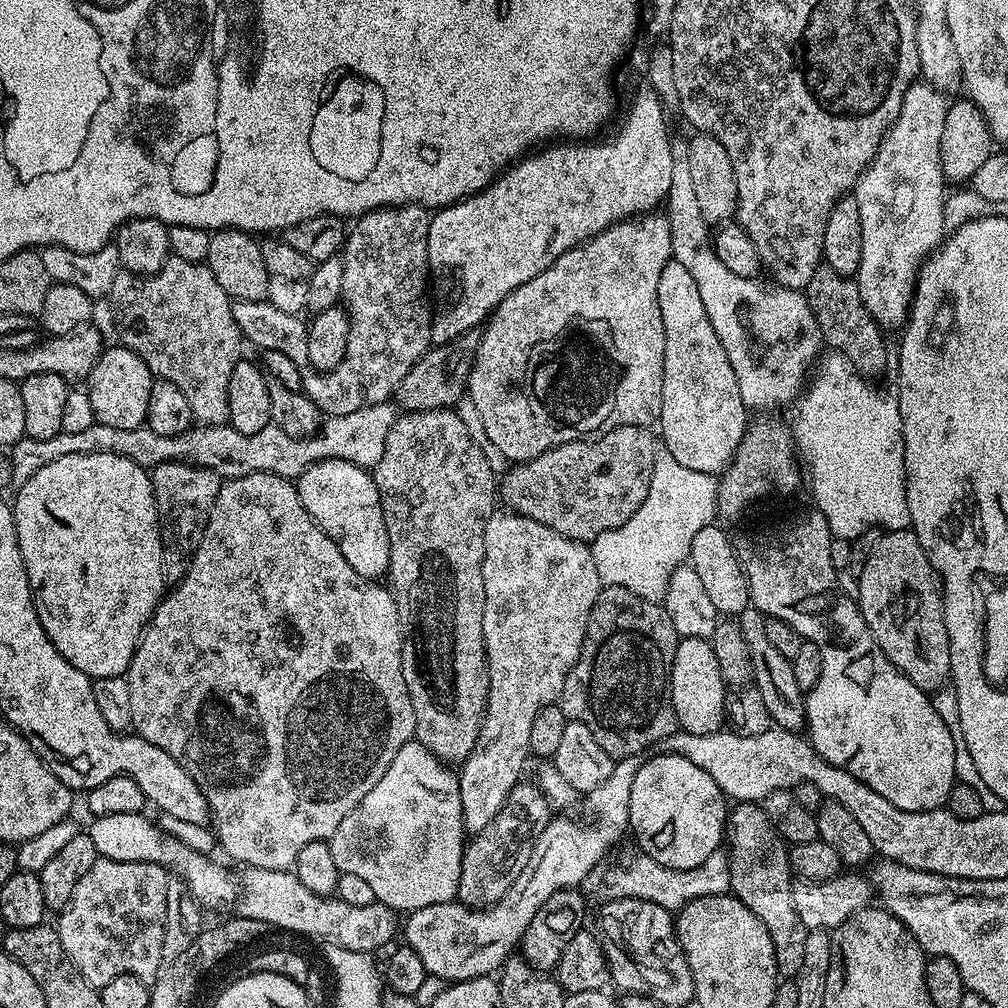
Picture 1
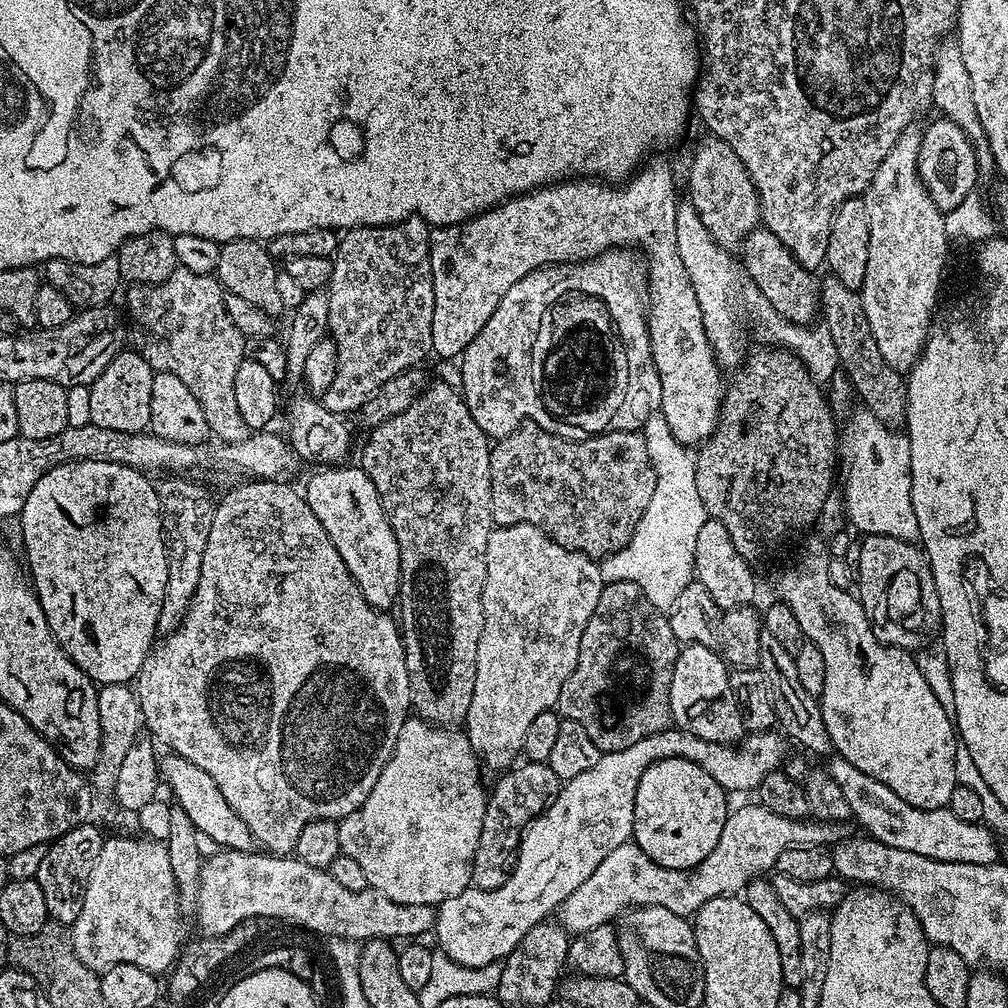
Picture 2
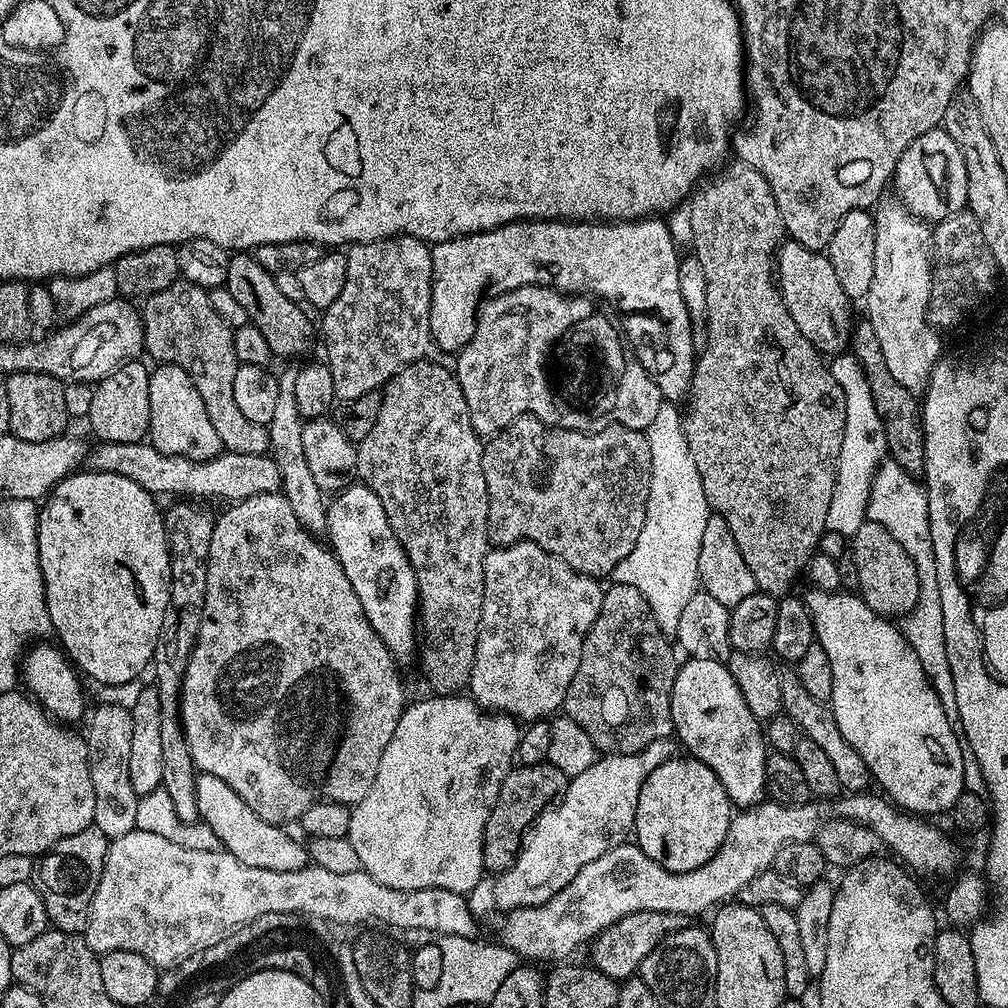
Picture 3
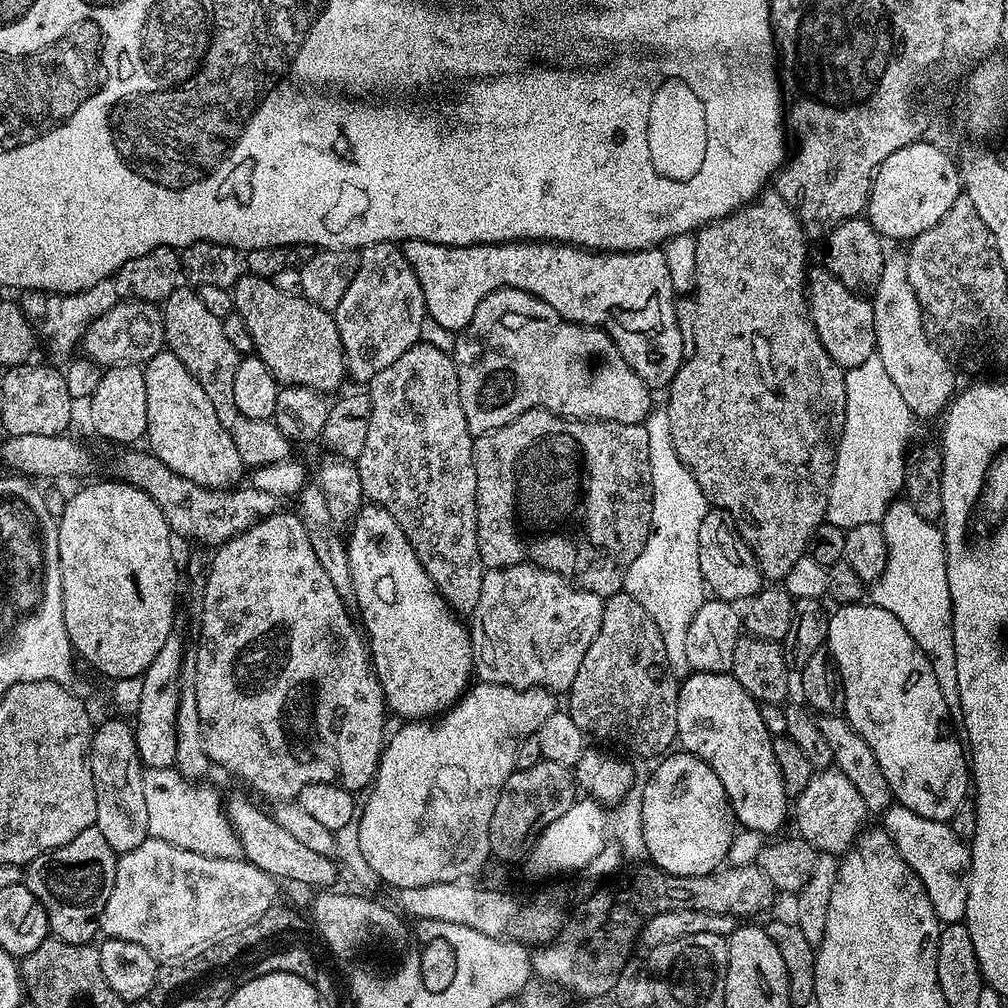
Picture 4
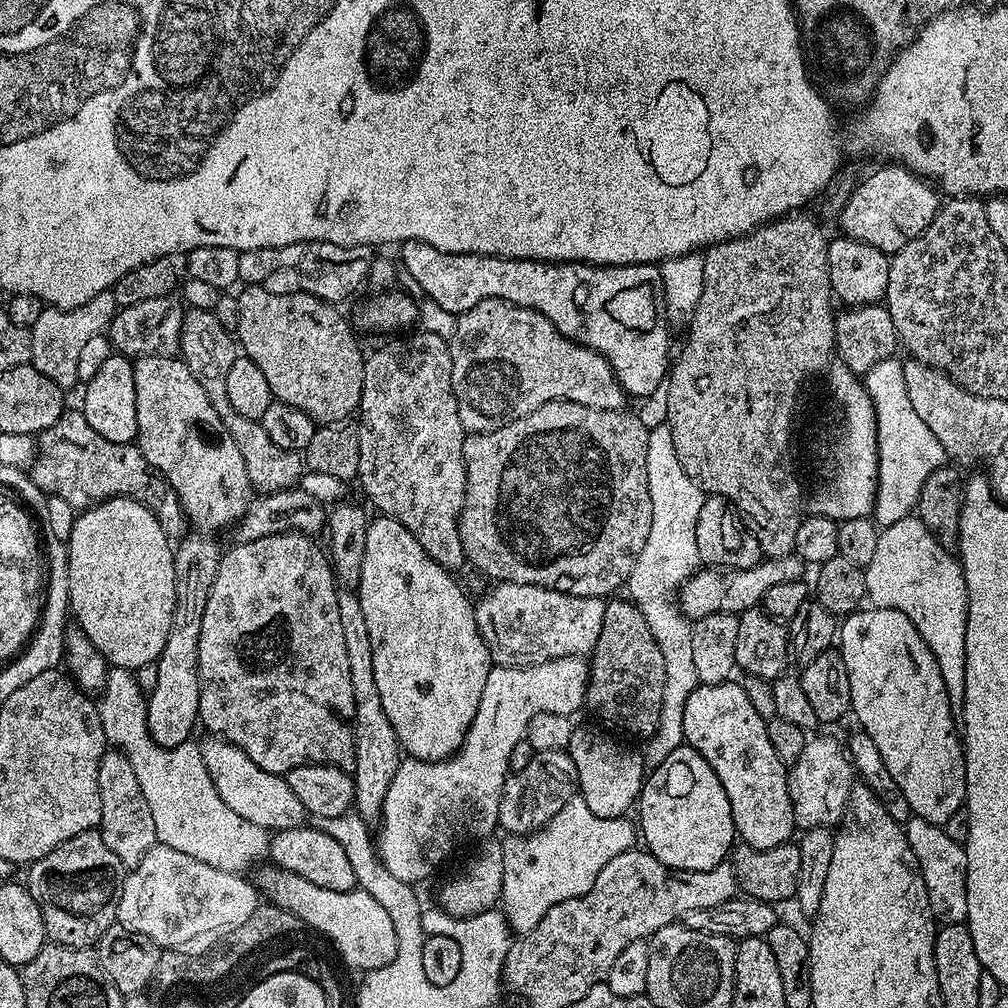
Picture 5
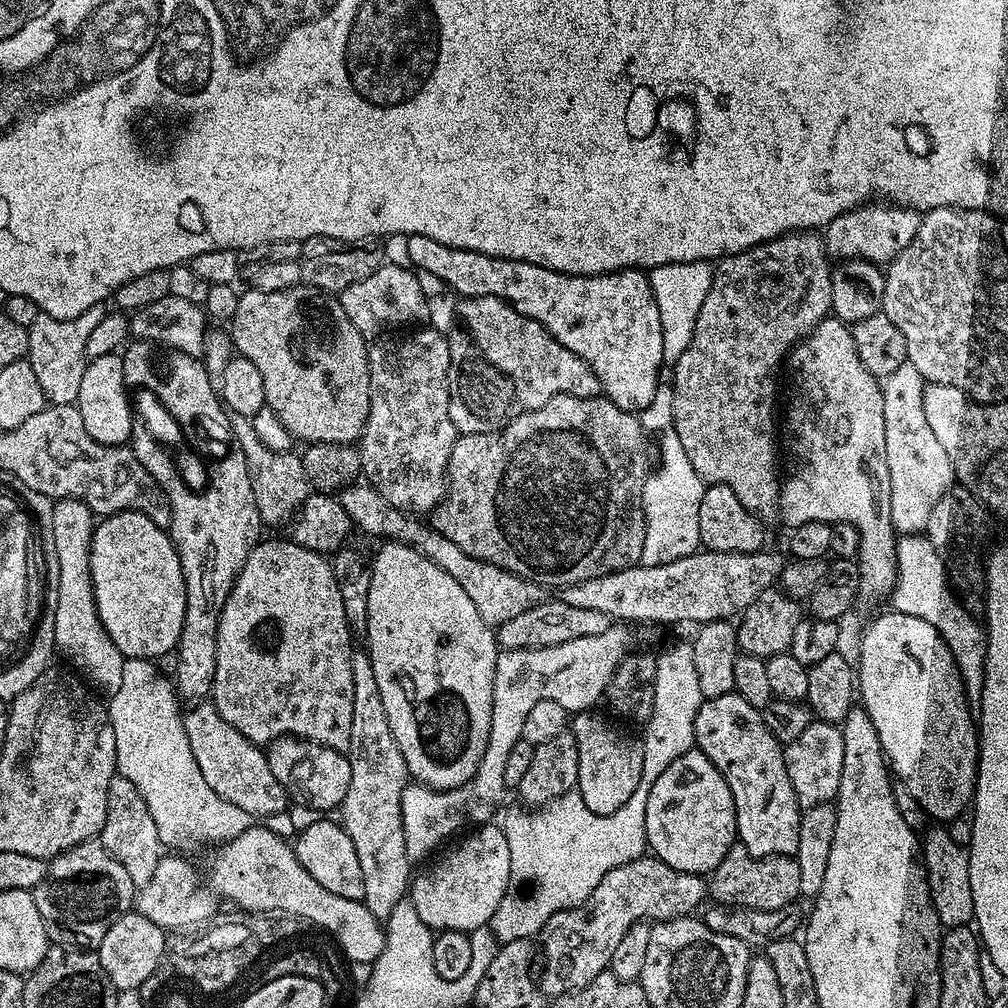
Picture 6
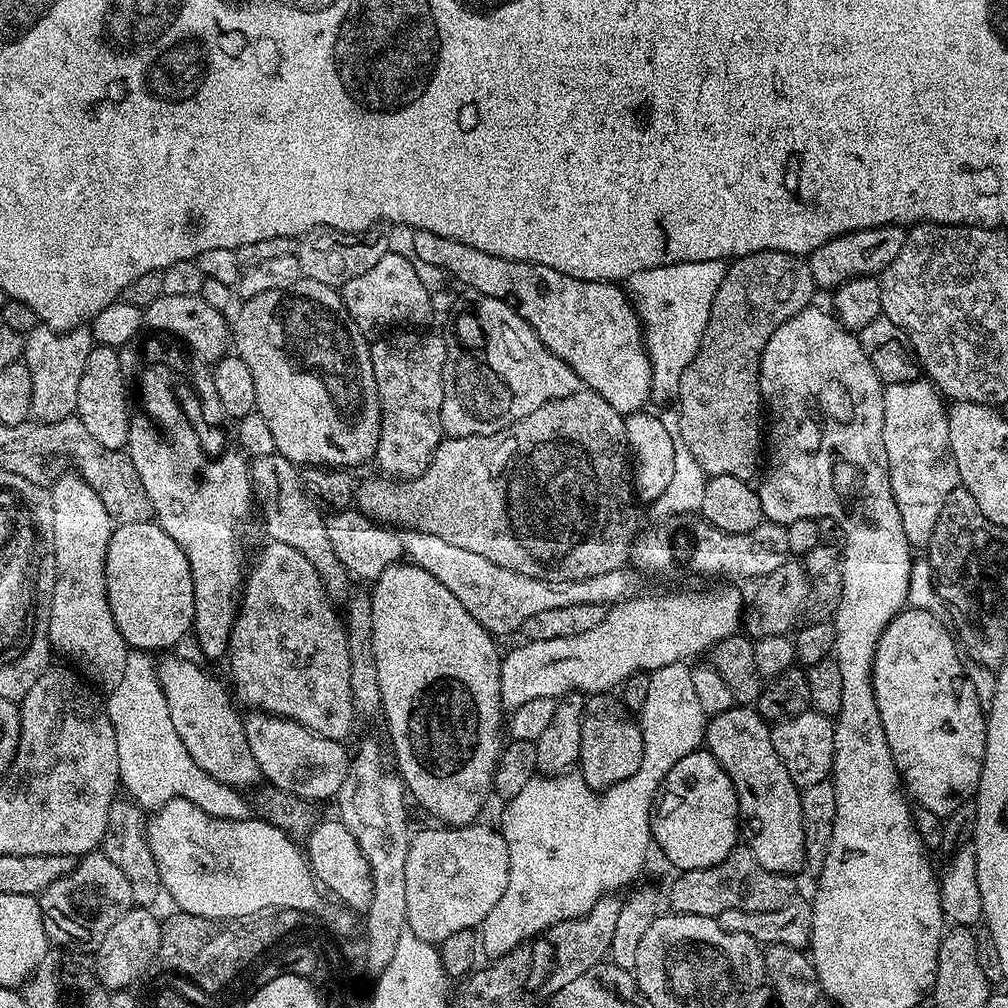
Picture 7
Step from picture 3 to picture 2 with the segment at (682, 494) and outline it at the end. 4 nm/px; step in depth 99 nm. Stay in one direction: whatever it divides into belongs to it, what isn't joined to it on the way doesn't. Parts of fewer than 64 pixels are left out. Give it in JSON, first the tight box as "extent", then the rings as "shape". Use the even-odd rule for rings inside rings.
{"extent":[610,414,709,610],"shape":[[[663,414],[651,416],[644,423],[643,429],[644,441],[646,442],[646,450],[652,459],[652,465],[656,468],[656,485],[654,486],[654,495],[650,498],[650,506],[646,506],[646,510],[642,514],[642,518],[638,522],[638,526],[634,530],[634,538],[630,538],[628,545],[622,550],[615,552],[610,560],[611,563],[624,564],[627,579],[632,580],[642,590],[642,594],[646,594],[646,598],[650,598],[650,602],[655,608],[667,610],[671,608],[674,598],[678,598],[678,594],[682,594],[682,590],[686,590],[688,584],[693,583],[696,567],[694,566],[694,545],[698,542],[698,530],[702,530],[704,521],[709,519],[708,511],[702,506],[702,498],[698,498],[698,482],[696,481],[696,457],[685,445],[678,442],[678,438],[674,438],[674,434],[670,434],[670,422],[666,422]]]}

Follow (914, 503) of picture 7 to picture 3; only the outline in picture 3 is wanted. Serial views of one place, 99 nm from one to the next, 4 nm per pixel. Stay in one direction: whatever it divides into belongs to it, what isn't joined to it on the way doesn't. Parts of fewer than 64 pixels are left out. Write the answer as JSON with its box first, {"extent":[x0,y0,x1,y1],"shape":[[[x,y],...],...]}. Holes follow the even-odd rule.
{"extent":[826,352,888,538],"shape":[[[851,352],[834,356],[829,363],[832,377],[842,388],[846,403],[846,430],[842,434],[842,450],[838,454],[834,494],[830,498],[830,510],[826,510],[826,529],[850,538],[862,526],[868,514],[868,491],[877,468],[885,459],[888,447],[884,427],[873,408],[873,396],[864,368]]]}

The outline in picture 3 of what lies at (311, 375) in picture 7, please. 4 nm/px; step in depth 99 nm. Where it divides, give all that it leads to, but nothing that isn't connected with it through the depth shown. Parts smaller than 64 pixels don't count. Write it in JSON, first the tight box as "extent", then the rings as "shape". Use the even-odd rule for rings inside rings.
{"extent":[226,254,312,357],"shape":[[[236,254],[231,257],[226,287],[246,310],[248,323],[262,330],[273,357],[300,356],[311,346],[312,324],[307,314],[300,309],[301,305],[297,301],[286,298],[286,294],[278,290],[276,277],[258,266],[255,255]]]}

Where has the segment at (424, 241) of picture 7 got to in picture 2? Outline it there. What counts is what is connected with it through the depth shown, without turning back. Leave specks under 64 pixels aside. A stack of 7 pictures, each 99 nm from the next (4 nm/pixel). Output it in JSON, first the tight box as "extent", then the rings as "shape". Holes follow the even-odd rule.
{"extent":[428,158,726,444],"shape":[[[660,158],[649,159],[621,184],[595,178],[561,180],[558,184],[535,188],[523,196],[503,200],[499,208],[478,214],[470,218],[467,224],[433,227],[428,238],[434,286],[432,352],[444,360],[455,361],[463,356],[466,346],[470,346],[478,330],[486,326],[490,314],[494,314],[498,302],[502,302],[502,294],[506,294],[506,290],[510,290],[518,278],[526,278],[526,274],[534,270],[550,264],[578,264],[581,260],[593,260],[612,248],[639,250],[646,257],[646,327],[652,364],[662,382],[660,412],[666,422],[670,422],[670,434],[674,434],[680,444],[703,444],[720,421],[720,404],[724,401],[726,380],[720,377],[722,369],[707,340],[702,309],[698,306],[686,269],[678,258],[678,189],[674,186],[671,166],[667,159],[656,159]]]}

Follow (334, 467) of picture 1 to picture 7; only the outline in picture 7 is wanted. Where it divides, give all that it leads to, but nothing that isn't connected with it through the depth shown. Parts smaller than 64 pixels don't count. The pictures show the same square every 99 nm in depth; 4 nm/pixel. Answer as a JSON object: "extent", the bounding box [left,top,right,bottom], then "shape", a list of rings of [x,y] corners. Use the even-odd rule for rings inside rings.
{"extent":[371,562,505,828],"shape":[[[397,562],[390,565],[371,585],[372,609],[374,610],[374,662],[378,662],[378,690],[380,691],[380,706],[382,717],[388,723],[388,736],[392,739],[392,752],[394,757],[394,768],[401,780],[404,781],[404,787],[407,795],[413,801],[416,800],[432,816],[437,816],[439,823],[444,826],[461,828],[464,824],[473,823],[476,816],[484,808],[484,803],[488,800],[488,795],[493,795],[494,789],[492,779],[496,773],[496,764],[500,760],[500,749],[502,739],[500,740],[500,728],[502,732],[502,716],[500,712],[505,711],[500,693],[500,662],[502,652],[496,649],[497,641],[492,633],[487,632],[481,624],[434,578],[434,574],[426,574],[417,564],[411,562]]]}

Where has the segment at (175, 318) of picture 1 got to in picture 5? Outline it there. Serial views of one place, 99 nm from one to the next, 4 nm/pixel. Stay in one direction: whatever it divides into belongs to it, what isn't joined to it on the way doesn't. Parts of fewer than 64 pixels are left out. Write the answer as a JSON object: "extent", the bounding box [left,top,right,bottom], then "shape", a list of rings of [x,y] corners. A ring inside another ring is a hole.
{"extent":[180,308,306,494],"shape":[[[188,308],[184,313],[182,330],[180,331],[180,351],[182,363],[188,367],[190,374],[198,382],[203,399],[208,399],[210,407],[216,411],[223,431],[234,438],[234,446],[242,454],[242,462],[246,462],[246,474],[250,478],[253,489],[257,493],[267,494],[281,492],[299,485],[300,477],[306,471],[301,453],[282,450],[282,446],[274,446],[270,434],[262,430],[259,420],[245,418],[234,410],[226,391],[226,378],[230,375],[230,366],[234,366],[238,355],[238,344],[233,333],[227,332],[218,322],[215,311],[207,312],[197,308]]]}

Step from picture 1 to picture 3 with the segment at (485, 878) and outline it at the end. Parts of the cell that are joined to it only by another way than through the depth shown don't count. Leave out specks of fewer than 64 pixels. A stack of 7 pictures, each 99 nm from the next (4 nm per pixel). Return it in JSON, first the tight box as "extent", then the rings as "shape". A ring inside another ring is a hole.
{"extent":[482,762,569,874],"shape":[[[547,762],[516,766],[509,771],[502,782],[498,802],[494,802],[494,810],[490,810],[490,818],[484,831],[482,858],[484,867],[489,873],[499,874],[511,868],[516,860],[516,853],[520,851],[520,841],[524,839],[525,832],[545,808],[564,795],[568,781],[569,777],[564,776],[562,770]]]}

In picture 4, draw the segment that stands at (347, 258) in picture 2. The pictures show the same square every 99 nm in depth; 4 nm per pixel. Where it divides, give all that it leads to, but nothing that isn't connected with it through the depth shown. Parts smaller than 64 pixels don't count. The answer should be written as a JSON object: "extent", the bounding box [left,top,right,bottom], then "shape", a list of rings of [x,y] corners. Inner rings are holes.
{"extent":[334,242,426,385],"shape":[[[378,242],[359,249],[360,261],[358,262],[358,274],[354,274],[354,282],[346,290],[342,302],[334,309],[338,334],[342,338],[342,350],[344,351],[344,367],[347,375],[357,380],[357,385],[367,385],[374,378],[374,374],[386,370],[406,350],[410,350],[415,344],[421,343],[420,331],[426,325],[426,313],[424,311],[424,295],[422,286],[410,266],[406,262],[403,247],[399,243]]]}

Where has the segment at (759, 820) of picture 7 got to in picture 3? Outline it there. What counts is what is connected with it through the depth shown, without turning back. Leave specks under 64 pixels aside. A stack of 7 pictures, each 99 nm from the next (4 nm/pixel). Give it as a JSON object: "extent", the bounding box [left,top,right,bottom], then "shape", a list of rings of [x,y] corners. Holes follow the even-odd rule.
{"extent":[672,658,769,809],"shape":[[[691,658],[685,661],[677,667],[672,687],[675,739],[691,759],[701,760],[714,770],[737,809],[755,808],[768,791],[766,758],[769,749],[762,721],[750,714],[750,706],[746,706],[746,698],[742,698],[742,690],[738,690],[738,682],[734,682],[727,663]]]}

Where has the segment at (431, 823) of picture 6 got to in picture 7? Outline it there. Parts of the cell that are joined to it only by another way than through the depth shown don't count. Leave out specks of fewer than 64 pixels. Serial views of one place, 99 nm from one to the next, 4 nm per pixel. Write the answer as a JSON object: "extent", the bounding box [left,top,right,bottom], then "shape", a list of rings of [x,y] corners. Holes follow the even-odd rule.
{"extent":[500,588,746,710],"shape":[[[720,588],[717,592],[692,592],[689,596],[680,594],[678,596],[644,596],[637,595],[630,600],[623,600],[620,604],[611,605],[605,611],[602,622],[594,626],[594,630],[586,630],[586,634],[574,634],[570,638],[550,638],[549,640],[528,640],[521,648],[516,648],[512,653],[505,655],[500,662],[500,693],[505,709],[511,710],[522,706],[522,702],[534,702],[534,698],[559,698],[568,695],[570,692],[577,691],[581,694],[595,694],[598,692],[611,693],[619,689],[625,680],[637,674],[650,674],[662,666],[670,666],[681,662],[691,661],[691,656],[696,656],[699,652],[707,653],[716,647],[719,640],[725,640],[737,635],[741,631],[742,621],[746,611],[745,597],[740,597],[740,592],[736,588]]]}

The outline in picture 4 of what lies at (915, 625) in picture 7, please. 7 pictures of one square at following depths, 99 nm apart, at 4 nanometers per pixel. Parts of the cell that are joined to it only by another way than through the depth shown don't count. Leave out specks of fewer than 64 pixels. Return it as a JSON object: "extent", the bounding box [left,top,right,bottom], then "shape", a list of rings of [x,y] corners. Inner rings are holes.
{"extent":[826,602,970,822],"shape":[[[871,602],[841,604],[835,610],[837,612],[833,611],[828,618],[826,647],[832,653],[844,686],[844,719],[866,738],[866,746],[874,750],[874,758],[878,758],[886,782],[890,782],[895,803],[914,810],[914,814],[922,814],[922,818],[948,822],[958,804],[969,795],[970,760],[948,717],[946,698],[942,698],[942,690],[938,690],[938,678],[934,678],[930,658],[926,658],[918,642],[906,634],[906,626],[902,626],[890,610],[882,610]]]}

